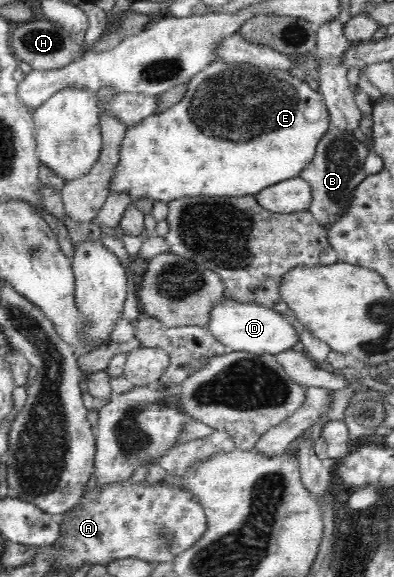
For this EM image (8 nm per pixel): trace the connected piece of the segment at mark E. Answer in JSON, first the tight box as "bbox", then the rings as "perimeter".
{"bbox":[109,62,331,203],"perimeter":[[[215,62],[192,77],[187,85],[186,93],[179,103],[165,109],[159,115],[151,115],[147,119],[143,119],[133,129],[128,129],[128,133],[121,144],[119,165],[116,167],[115,177],[111,181],[109,195],[110,193],[126,193],[128,191],[132,202],[141,199],[141,197],[150,196],[154,202],[161,200],[167,203],[171,199],[177,199],[177,197],[181,196],[241,197],[256,194],[270,185],[299,176],[301,171],[315,157],[319,141],[331,128],[331,117],[324,95],[318,89],[312,88],[309,81],[298,79],[298,77],[291,75],[290,71],[283,71],[282,69],[271,69],[264,66],[256,67],[247,63],[227,64],[226,62]]]}

